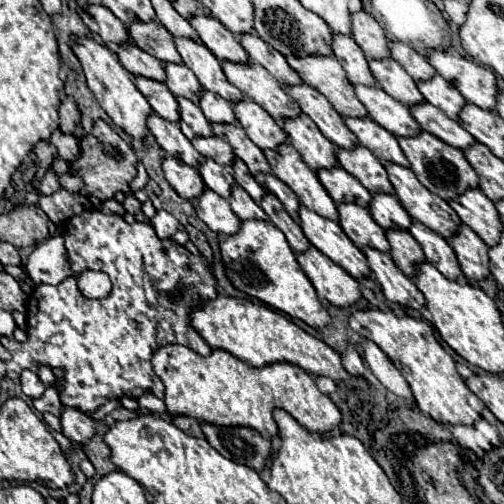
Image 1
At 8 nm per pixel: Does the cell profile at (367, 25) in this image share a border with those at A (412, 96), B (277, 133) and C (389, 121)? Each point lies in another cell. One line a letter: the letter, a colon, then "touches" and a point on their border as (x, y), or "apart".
A: touches (378, 58)
B: apart
C: apart

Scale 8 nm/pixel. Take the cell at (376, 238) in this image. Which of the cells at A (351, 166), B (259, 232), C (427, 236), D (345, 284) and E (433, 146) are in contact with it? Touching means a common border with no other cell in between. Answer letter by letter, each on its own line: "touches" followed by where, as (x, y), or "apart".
A: apart
B: apart
C: apart
D: apart
E: apart

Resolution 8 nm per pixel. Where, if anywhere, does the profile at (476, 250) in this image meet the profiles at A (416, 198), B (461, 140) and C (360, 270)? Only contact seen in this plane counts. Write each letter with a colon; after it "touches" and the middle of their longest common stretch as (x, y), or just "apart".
A: touches (454, 233)
B: apart
C: apart

